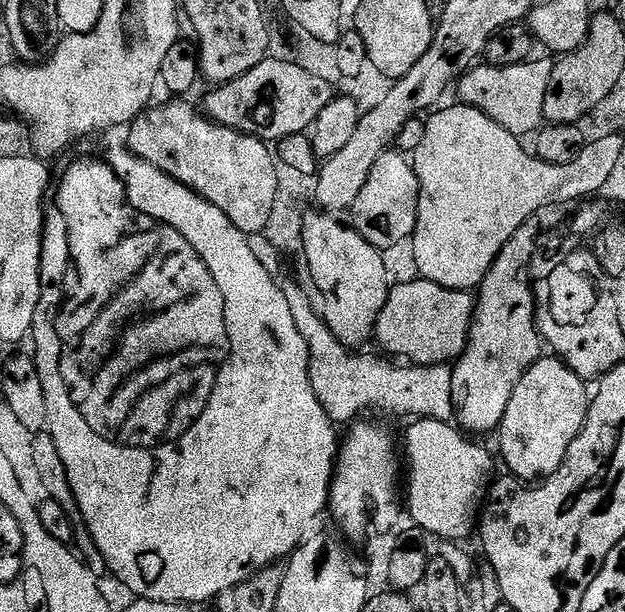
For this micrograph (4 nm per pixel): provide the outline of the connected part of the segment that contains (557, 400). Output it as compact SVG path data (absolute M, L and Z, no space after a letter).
M559 358L533 359L520 374L498 429L500 452L513 477L536 482L562 466L588 413L590 392L585 381Z

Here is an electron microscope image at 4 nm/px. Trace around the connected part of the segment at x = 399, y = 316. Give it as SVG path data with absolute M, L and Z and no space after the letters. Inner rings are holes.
M417 278L397 283L388 293L374 325L374 340L381 353L401 356L412 366L451 365L460 359L468 344L468 331L474 323L474 296L434 282Z

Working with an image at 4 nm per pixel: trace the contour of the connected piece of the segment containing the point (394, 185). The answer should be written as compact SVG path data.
M386 150L374 162L367 182L356 201L350 205L351 227L366 238L366 242L381 250L390 249L395 243L403 244L416 229L419 197L420 187L413 161L399 150Z

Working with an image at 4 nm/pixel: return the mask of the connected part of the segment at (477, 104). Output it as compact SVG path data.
M533 58L527 64L515 64L509 68L495 68L493 64L484 62L473 66L460 77L458 89L465 105L482 110L498 126L517 138L535 133L544 120L544 99L550 82L553 61Z

